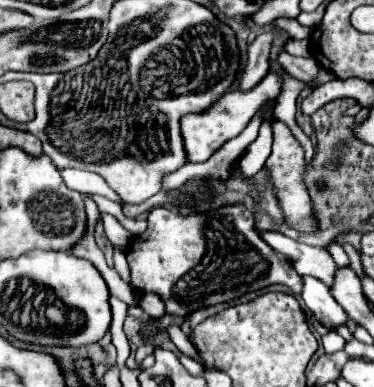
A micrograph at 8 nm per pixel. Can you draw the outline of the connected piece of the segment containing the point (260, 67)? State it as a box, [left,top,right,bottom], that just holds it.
[238,30,276,88]

